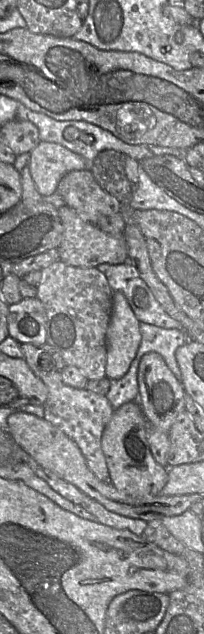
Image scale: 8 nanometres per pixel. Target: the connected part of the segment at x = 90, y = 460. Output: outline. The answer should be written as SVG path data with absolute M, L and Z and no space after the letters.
M23 343L21 344L21 350L30 369L48 388L48 398L43 404L44 419L60 429L77 444L89 469L99 480L111 483L101 444L104 429L115 412L107 397L87 389L76 389L64 384L61 371L56 369L55 364L50 364L50 369L40 370L41 347Z

